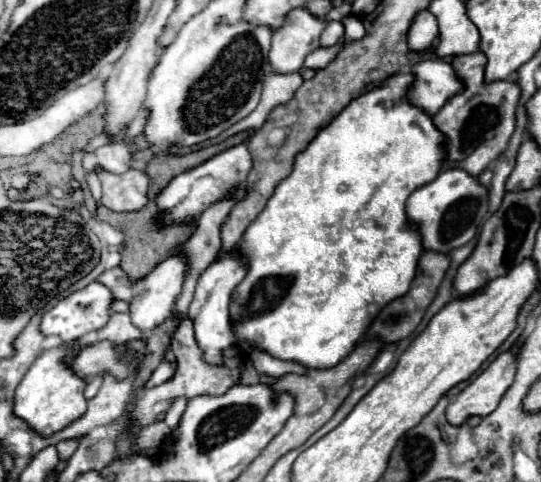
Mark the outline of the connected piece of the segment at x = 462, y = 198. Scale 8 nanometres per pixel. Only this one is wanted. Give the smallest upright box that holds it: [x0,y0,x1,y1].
[406,168,488,254]

